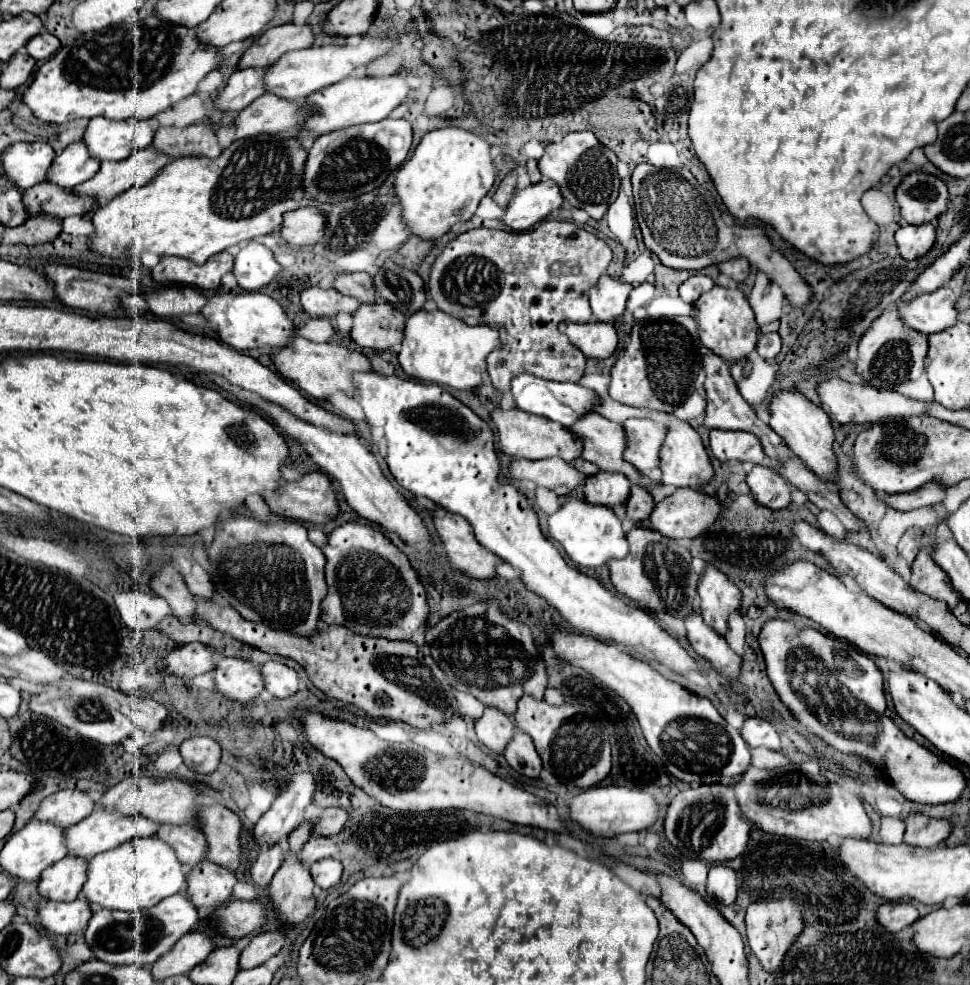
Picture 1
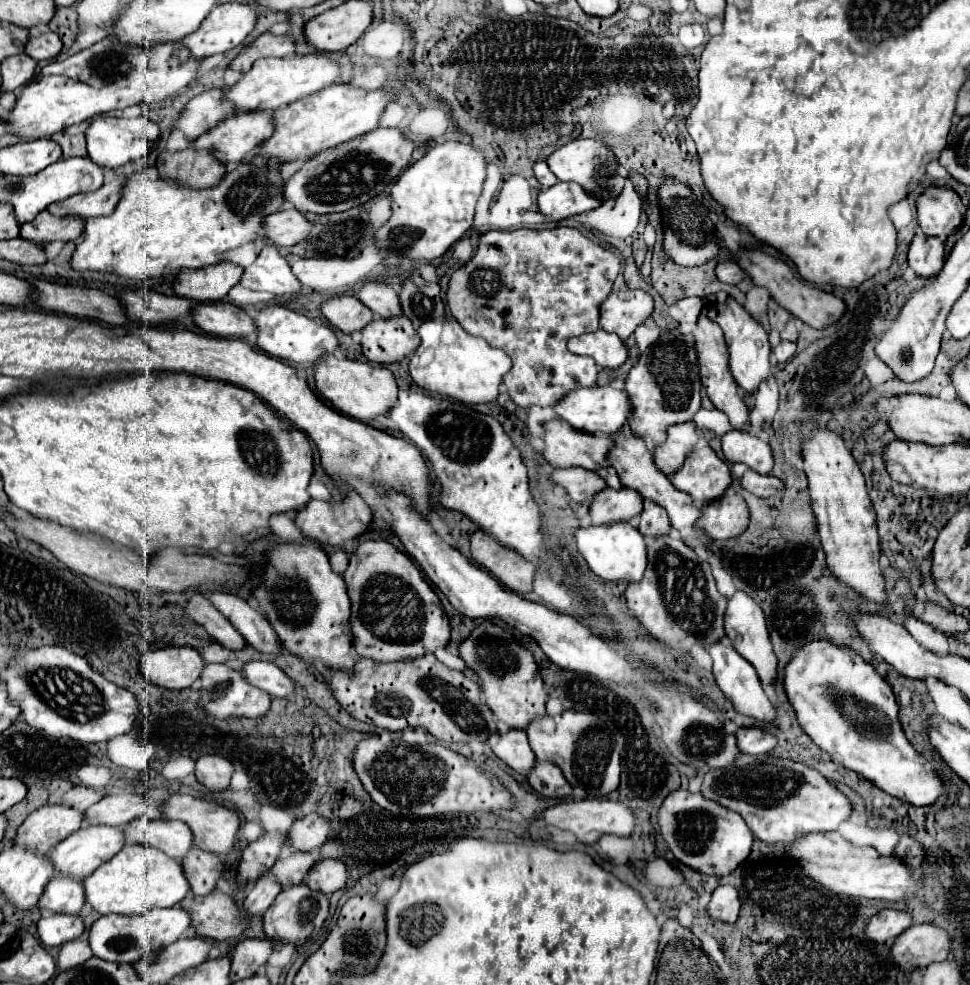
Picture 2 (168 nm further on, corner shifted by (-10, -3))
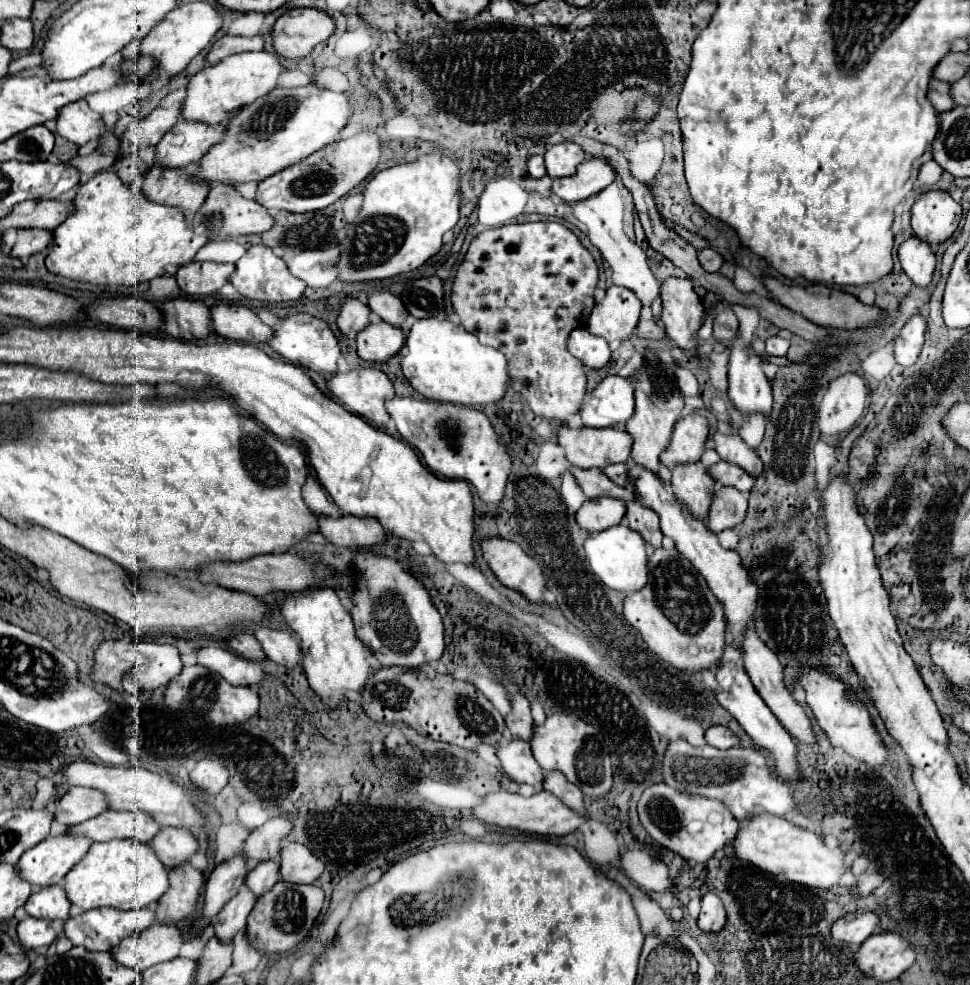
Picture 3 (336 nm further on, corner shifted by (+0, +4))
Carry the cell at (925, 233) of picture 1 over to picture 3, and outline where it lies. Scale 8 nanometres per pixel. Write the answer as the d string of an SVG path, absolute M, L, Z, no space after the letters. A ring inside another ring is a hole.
M911 237L905 243L901 243L899 261L907 277L917 287L927 287L931 283L935 273L935 253L925 241Z

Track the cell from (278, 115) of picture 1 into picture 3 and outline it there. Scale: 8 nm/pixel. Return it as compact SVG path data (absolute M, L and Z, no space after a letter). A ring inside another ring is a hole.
M183 119L161 137L155 147L157 153L153 161L163 163L165 167L193 165L209 151L211 145L221 141L225 127L225 123L217 127L207 127L205 123L193 123Z

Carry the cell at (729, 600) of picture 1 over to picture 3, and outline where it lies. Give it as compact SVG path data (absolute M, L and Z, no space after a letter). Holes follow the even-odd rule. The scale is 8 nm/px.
M747 631L745 639L743 639L743 663L745 663L745 669L757 689L757 693L761 695L761 699L767 703L767 707L771 709L771 713L779 719L779 723L787 729L787 733L805 743L805 745L815 745L817 739L815 739L815 733L813 733L813 727L811 727L811 721L807 717L807 713L803 711L803 707L791 697L789 689L785 687L785 681L783 681L783 667L777 659L777 655L755 635L755 631Z

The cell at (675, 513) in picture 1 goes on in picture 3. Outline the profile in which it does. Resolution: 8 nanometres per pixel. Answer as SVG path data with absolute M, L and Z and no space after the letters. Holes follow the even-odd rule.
M721 487L715 493L707 527L713 533L737 527L747 513L747 499L735 487Z

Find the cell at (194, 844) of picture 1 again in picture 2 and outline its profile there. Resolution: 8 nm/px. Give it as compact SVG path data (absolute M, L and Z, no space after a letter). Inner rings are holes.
M133 820L125 826L125 840L157 848L175 860L183 860L195 846L189 826L181 820Z

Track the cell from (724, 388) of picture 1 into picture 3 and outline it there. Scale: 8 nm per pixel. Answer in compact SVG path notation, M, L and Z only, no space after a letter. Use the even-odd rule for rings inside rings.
M667 277L661 283L659 297L663 305L659 321L667 337L687 353L693 353L699 345L697 329L703 323L703 305L691 281L685 277Z

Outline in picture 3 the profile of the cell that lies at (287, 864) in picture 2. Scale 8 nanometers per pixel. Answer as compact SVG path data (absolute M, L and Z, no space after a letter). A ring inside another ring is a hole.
M261 861L255 869L247 873L245 885L253 891L255 897L265 895L275 883L279 881L279 863L275 861Z

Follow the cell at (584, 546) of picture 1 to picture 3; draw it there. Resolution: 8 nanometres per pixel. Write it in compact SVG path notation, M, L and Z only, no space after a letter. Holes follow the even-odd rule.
M615 525L601 533L591 533L591 537L585 541L585 553L591 563L593 573L615 591L635 593L641 591L647 585L647 553L645 553L645 541L637 531L631 531L625 525Z

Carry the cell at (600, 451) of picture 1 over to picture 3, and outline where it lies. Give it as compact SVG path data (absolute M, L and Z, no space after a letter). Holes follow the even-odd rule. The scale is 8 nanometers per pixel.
M631 463L631 473L629 473L631 485L635 487L637 493L637 501L643 503L645 507L653 509L659 517L661 517L661 531L663 535L671 537L677 545L677 551L687 557L691 561L691 565L705 577L707 587L711 589L711 593L719 599L719 603L723 605L725 611L725 621L727 627L733 635L733 647L741 651L741 639L745 635L745 631L749 627L753 627L753 619L755 619L755 603L757 603L757 587L753 583L753 579L747 575L747 569L743 567L737 551L729 551L723 549L715 537L715 533L707 531L707 525L699 519L693 519L687 511L687 507L675 499L675 495L669 491L669 487L665 487L659 479L655 479L655 475L635 463Z

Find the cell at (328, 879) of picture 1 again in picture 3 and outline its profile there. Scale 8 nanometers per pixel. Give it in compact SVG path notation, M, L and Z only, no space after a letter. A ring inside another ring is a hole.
M289 843L281 849L279 877L289 883L313 883L323 873L325 865L305 845Z

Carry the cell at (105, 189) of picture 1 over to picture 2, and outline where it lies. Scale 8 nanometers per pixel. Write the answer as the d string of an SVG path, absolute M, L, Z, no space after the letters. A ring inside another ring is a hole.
M119 174L117 178L105 182L99 190L91 194L79 194L73 198L65 198L61 202L53 202L53 206L47 206L47 210L55 216L81 216L81 218L107 216L119 204L123 196L125 180L127 178Z

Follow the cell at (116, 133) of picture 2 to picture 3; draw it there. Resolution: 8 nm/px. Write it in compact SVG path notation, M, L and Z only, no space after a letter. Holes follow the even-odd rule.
M79 99L69 103L59 111L55 119L55 131L75 145L85 145L91 139L99 139L105 135L105 123L99 113L91 111L89 105Z

